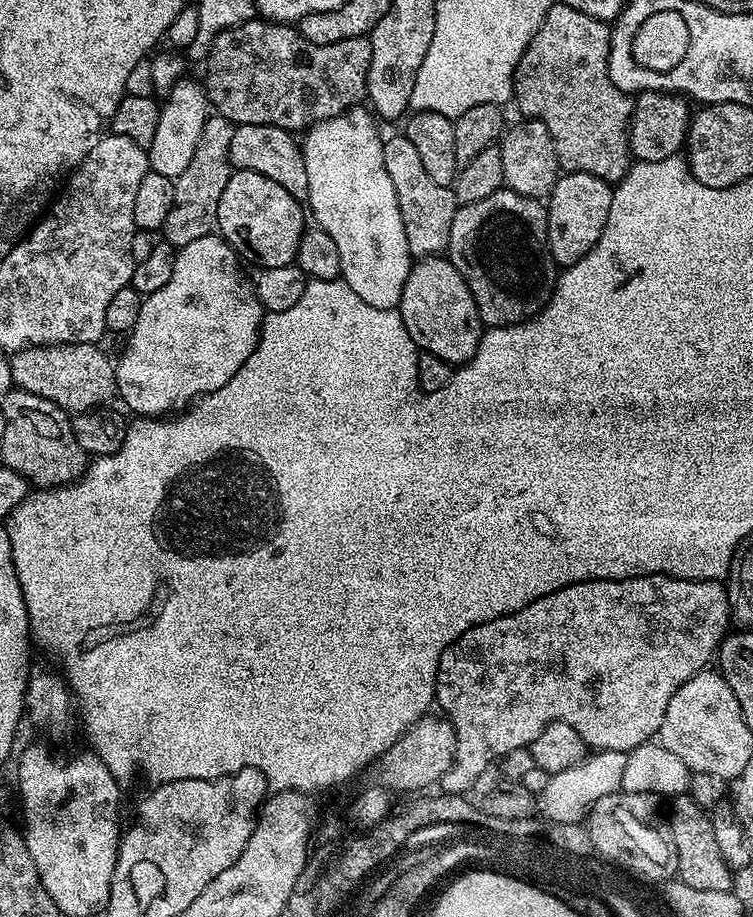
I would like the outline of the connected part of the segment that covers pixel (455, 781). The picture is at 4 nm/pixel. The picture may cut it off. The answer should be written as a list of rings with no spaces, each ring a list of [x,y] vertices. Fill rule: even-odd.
[[[635,576],[629,580],[584,580],[581,584],[571,584],[530,602],[525,608],[511,612],[509,616],[503,616],[466,630],[466,634],[459,636],[440,655],[438,662],[434,704],[447,719],[452,721],[452,729],[456,731],[456,758],[440,777],[439,791],[471,793],[472,783],[491,764],[493,767],[501,757],[512,750],[532,745],[534,738],[538,738],[538,734],[542,734],[546,725],[555,720],[566,722],[566,726],[578,730],[585,745],[592,750],[629,753],[640,744],[649,743],[659,733],[662,718],[666,714],[666,706],[670,706],[670,698],[674,698],[676,691],[686,682],[690,682],[694,674],[705,671],[711,665],[708,664],[711,660],[713,663],[720,642],[729,631],[728,620],[730,621],[728,590],[719,580],[679,580],[673,576]]]

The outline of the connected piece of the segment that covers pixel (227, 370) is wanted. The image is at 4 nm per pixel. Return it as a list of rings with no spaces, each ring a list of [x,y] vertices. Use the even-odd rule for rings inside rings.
[[[219,235],[203,236],[197,238],[194,242],[190,242],[186,247],[179,249],[174,262],[174,274],[170,274],[170,282],[166,282],[166,286],[162,286],[162,290],[154,290],[154,294],[143,297],[144,305],[140,308],[140,313],[136,316],[136,321],[132,324],[132,333],[128,336],[128,345],[124,348],[120,360],[115,361],[116,365],[116,390],[119,399],[124,399],[124,404],[130,411],[136,412],[140,418],[164,418],[169,414],[179,413],[181,410],[189,407],[193,402],[200,399],[208,392],[218,390],[230,378],[234,378],[234,374],[246,362],[246,358],[250,358],[250,354],[254,354],[256,344],[260,341],[260,326],[264,322],[266,315],[264,308],[260,305],[260,299],[256,293],[253,281],[244,277],[244,272],[240,269],[242,265],[241,257],[233,250],[230,245],[225,242]]]

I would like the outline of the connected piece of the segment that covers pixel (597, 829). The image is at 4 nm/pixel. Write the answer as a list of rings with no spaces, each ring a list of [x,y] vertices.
[[[618,791],[598,798],[588,811],[586,827],[591,841],[598,846],[598,856],[612,860],[678,860],[674,850],[674,834],[668,825],[666,808],[661,797],[653,793]]]

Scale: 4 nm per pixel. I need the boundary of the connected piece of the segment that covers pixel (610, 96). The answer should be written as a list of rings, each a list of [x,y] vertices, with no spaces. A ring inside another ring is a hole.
[[[563,2],[552,3],[516,67],[514,104],[520,107],[521,117],[544,123],[564,172],[594,174],[594,178],[620,182],[634,160],[628,141],[628,123],[632,120],[634,100],[629,93],[618,90],[610,78],[608,55],[611,41],[612,30],[605,21],[574,10]]]

